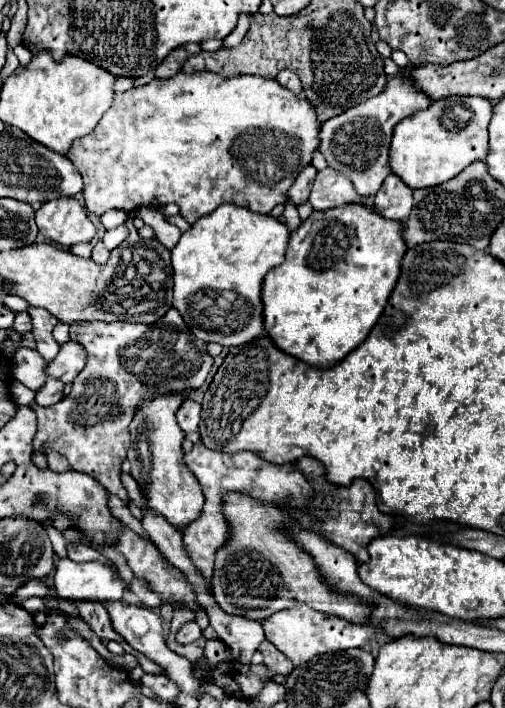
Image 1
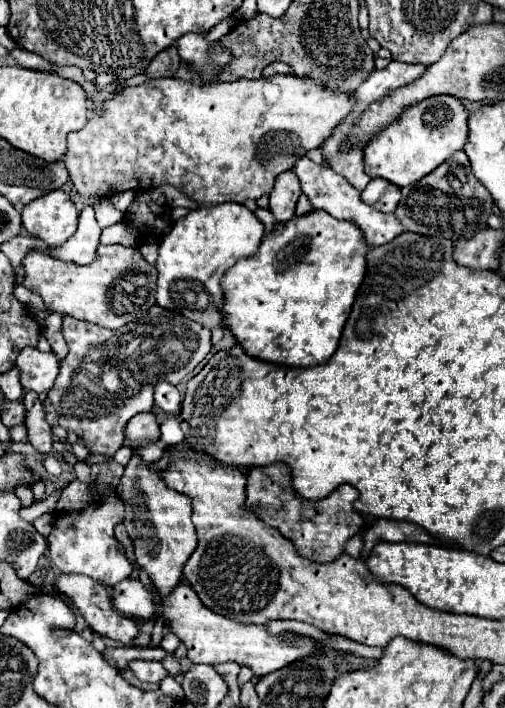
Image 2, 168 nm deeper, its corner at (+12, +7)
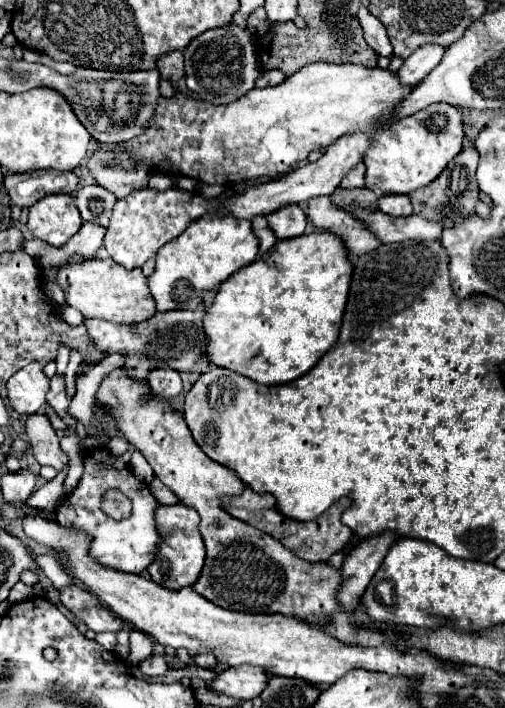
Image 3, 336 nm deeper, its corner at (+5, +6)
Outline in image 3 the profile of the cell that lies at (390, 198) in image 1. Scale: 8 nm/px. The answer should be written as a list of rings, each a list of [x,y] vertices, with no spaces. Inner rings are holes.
[[[387,195],[379,197],[379,207],[383,213],[391,217],[407,217],[413,215],[413,205],[407,195]]]

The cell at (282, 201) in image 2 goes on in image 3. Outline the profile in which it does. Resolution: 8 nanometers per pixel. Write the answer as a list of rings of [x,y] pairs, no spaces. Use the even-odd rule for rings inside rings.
[[[289,205],[287,209],[279,209],[267,215],[267,225],[277,237],[277,241],[291,239],[291,237],[299,237],[305,233],[307,215],[301,211],[299,205]]]

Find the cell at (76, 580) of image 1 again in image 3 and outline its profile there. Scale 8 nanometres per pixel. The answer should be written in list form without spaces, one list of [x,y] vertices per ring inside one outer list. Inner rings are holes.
[[[97,447],[93,451],[87,451],[83,457],[85,471],[77,483],[77,487],[65,495],[57,509],[57,521],[63,527],[75,527],[93,537],[91,545],[91,555],[103,563],[105,567],[119,569],[125,573],[141,573],[145,571],[151,561],[155,559],[157,547],[159,547],[159,531],[155,525],[155,509],[157,501],[149,491],[149,485],[135,479],[135,475],[129,471],[127,463],[119,457],[113,455],[107,447]],[[107,487],[119,487],[131,501],[133,501],[133,513],[129,519],[115,521],[107,517],[101,511],[101,497],[107,491]]]

